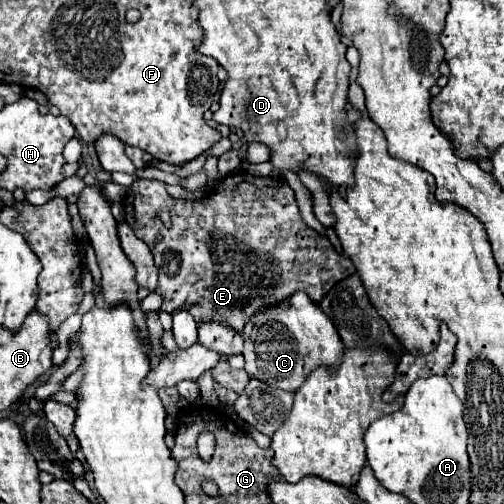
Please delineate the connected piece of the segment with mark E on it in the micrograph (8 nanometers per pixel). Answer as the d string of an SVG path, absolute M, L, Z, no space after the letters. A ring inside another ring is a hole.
M239 171L223 179L211 195L199 201L173 199L165 191L165 183L137 179L123 199L123 213L135 235L143 239L155 255L159 269L155 291L163 297L161 311L175 313L187 309L199 325L203 321L215 321L241 333L257 311L287 301L295 291L305 291L313 303L319 303L335 283L355 273L355 265L349 257L339 255L327 237L321 237L305 225L293 189L271 177L253 177L247 171ZM161 209L171 213L169 227L157 217Z

